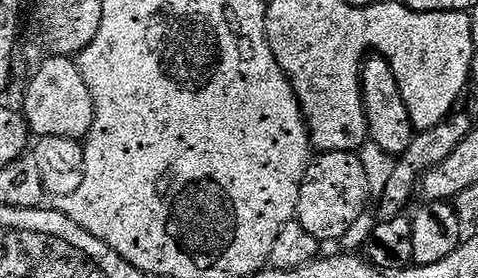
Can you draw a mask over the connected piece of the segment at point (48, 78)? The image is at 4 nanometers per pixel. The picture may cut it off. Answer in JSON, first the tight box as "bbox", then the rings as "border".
{"bbox":[21,58,95,140],"border":[[[74,58],[52,59],[31,79],[27,96],[23,99],[21,114],[31,128],[32,136],[45,139],[86,140],[95,120],[95,102],[85,85],[85,77],[79,71]]]}

